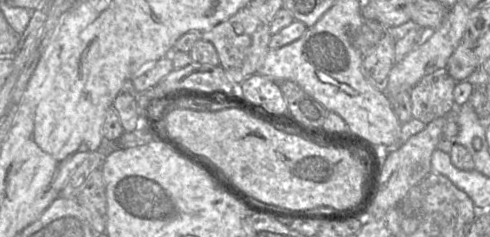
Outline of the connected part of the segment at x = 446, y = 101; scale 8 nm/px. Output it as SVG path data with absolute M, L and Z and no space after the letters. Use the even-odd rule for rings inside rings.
M441 68L423 77L411 90L412 116L425 124L446 116L455 109L454 88L457 81L449 74L447 68Z

